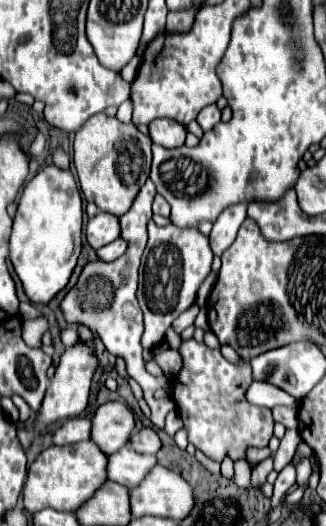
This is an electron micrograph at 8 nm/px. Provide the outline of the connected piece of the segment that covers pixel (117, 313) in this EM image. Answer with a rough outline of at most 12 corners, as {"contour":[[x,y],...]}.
{"contour":[[155,185],[121,215],[119,261],[83,273],[59,305],[67,325],[95,331],[125,357],[147,403],[159,381],[145,371],[137,269]]}

